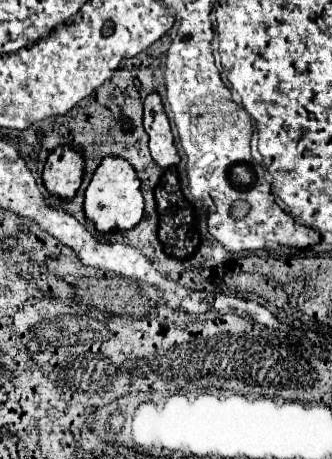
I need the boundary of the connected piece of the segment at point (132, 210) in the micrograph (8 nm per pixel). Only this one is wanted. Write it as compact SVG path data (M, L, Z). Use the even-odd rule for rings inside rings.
M106 157L96 169L84 197L84 215L94 223L98 233L110 233L112 229L128 231L132 229L144 213L144 201L140 193L140 179L132 165L118 157Z

